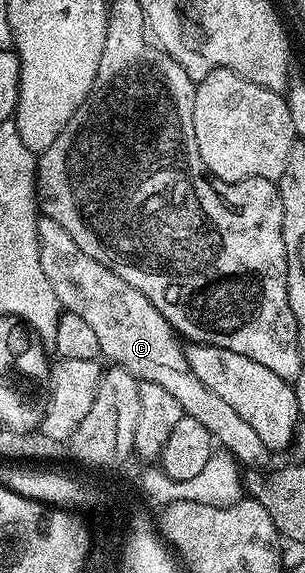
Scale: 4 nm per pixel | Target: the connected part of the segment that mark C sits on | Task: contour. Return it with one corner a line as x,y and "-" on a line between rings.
40,217
37,241
41,269
57,296
60,308
76,313
92,327
100,354
105,359
107,357
116,366
125,368
140,382
159,384
168,390
177,398
184,414
201,421
212,438
244,468
261,471
269,467
271,452
261,437
217,393
201,385
197,375
189,369
186,350
178,334
140,290
82,252
77,241
73,241
57,221

